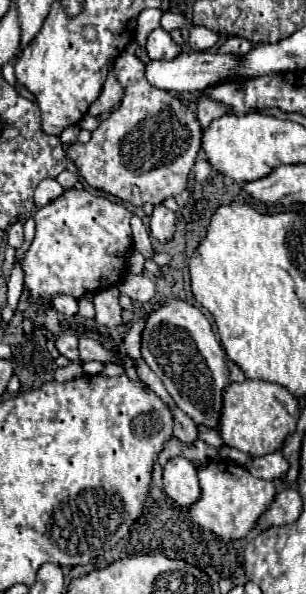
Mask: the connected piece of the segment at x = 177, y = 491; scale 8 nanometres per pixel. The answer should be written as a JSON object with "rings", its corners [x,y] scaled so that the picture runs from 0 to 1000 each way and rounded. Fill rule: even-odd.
{"rings":[[[601,769],[556,773],[536,786],[536,827],[582,854],[621,857],[660,830],[641,786]]]}

